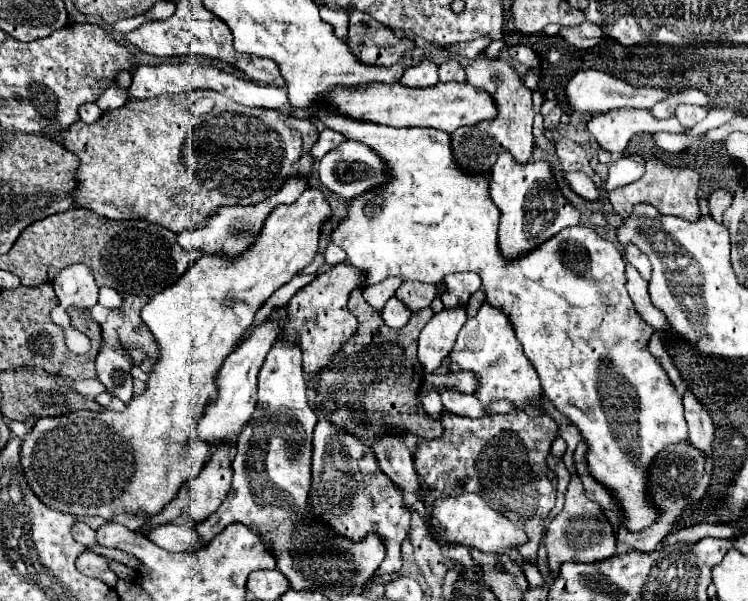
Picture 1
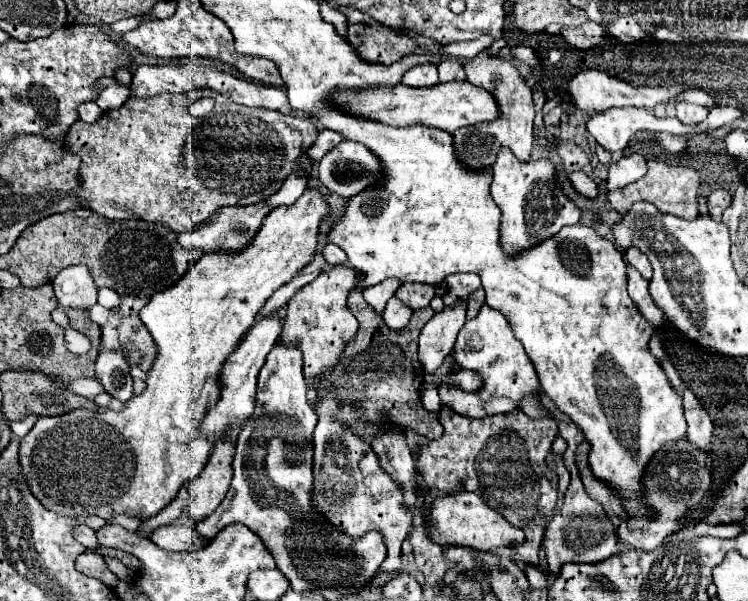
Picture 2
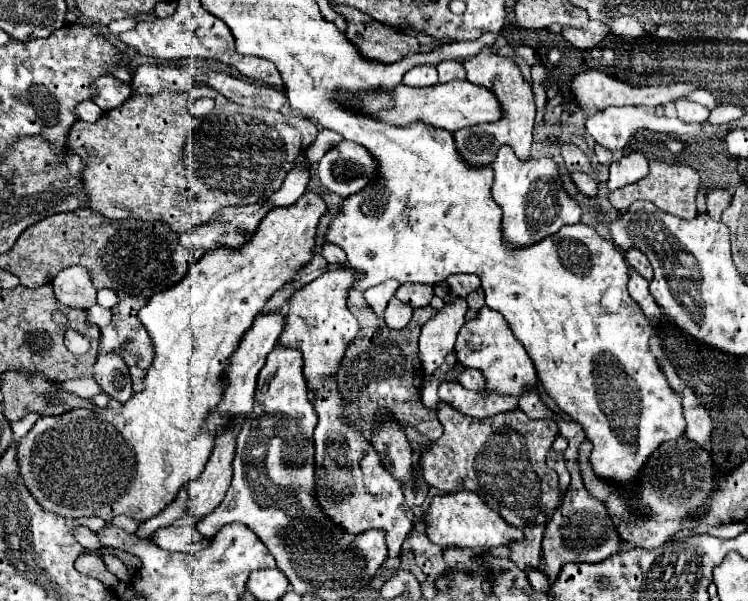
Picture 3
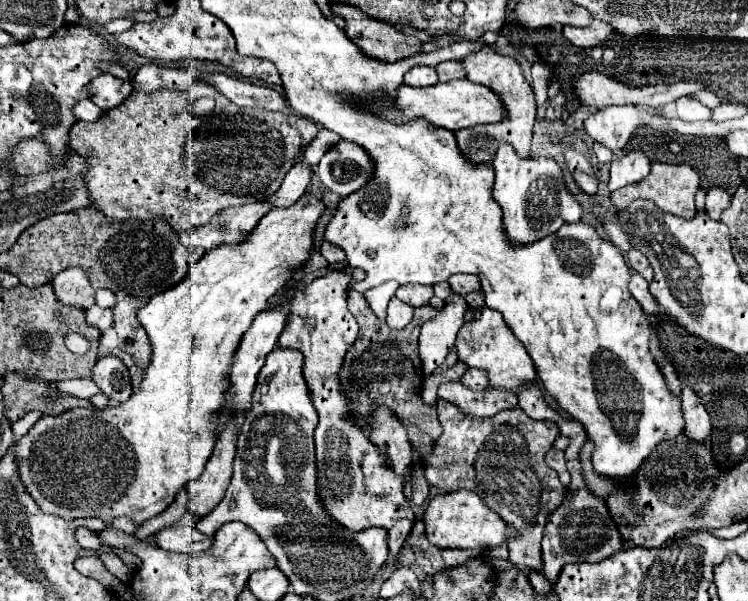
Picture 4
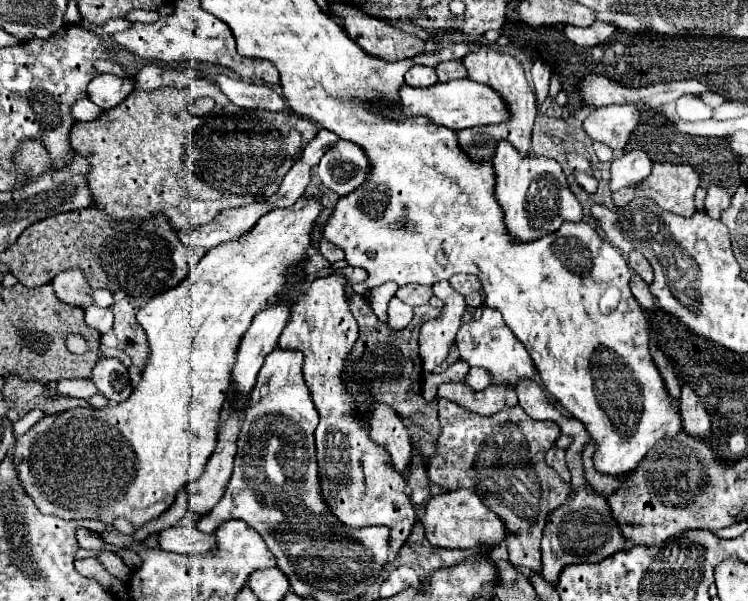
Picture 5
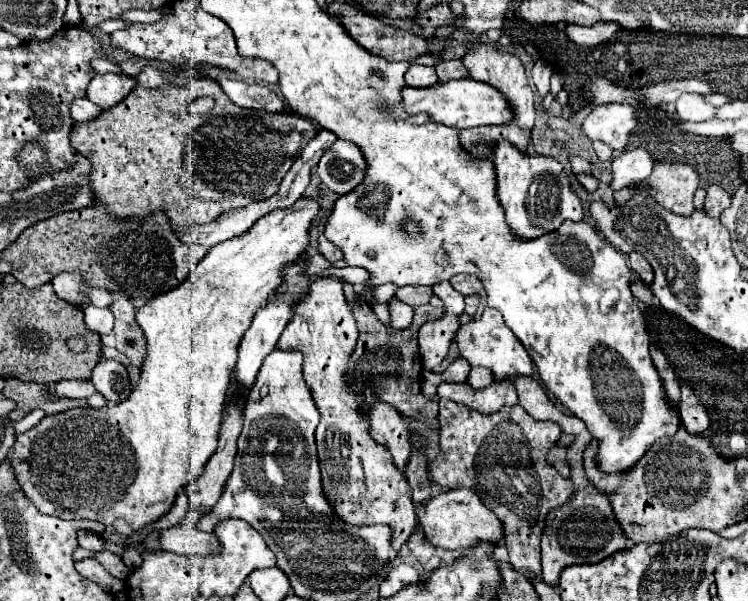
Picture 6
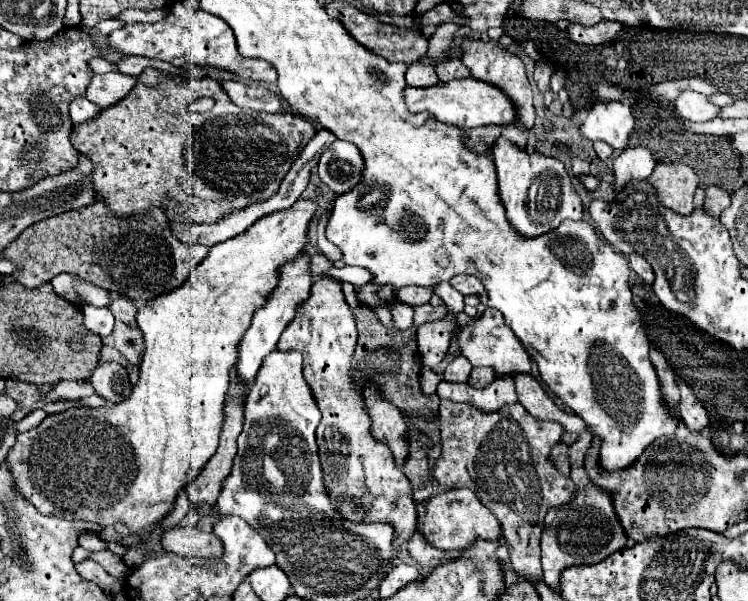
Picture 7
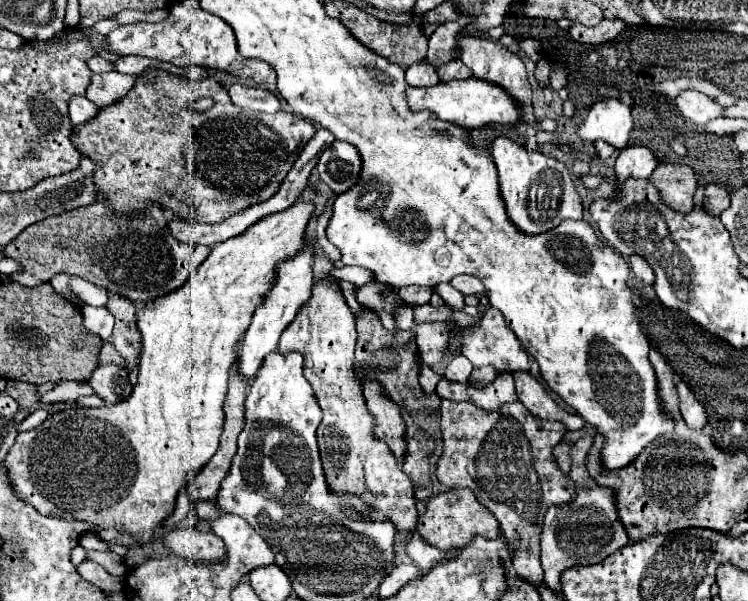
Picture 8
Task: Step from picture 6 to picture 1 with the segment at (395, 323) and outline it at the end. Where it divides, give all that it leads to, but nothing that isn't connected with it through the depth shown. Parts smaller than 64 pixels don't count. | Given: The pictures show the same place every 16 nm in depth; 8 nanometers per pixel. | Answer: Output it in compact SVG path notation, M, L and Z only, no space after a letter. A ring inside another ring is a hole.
M392 296L384 308L382 308L382 320L392 326L392 328L402 328L410 319L411 312L404 306L400 300L396 300L396 296Z

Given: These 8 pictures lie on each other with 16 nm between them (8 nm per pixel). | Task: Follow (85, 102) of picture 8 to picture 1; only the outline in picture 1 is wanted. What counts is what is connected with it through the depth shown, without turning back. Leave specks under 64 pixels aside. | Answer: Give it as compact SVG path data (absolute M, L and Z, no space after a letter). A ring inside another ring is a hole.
M82 104L78 112L80 112L80 120L82 122L88 122L88 124L90 122L96 122L100 118L100 114L102 114L96 104Z

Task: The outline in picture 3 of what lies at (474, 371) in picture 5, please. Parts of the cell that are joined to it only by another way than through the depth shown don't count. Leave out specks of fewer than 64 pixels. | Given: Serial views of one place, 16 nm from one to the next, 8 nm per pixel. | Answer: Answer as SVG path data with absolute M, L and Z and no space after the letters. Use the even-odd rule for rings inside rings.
M464 370L462 374L458 374L454 380L450 382L456 382L456 384L462 384L462 388L466 390L474 390L474 392L480 392L480 384L484 384L484 376L480 376L480 372L472 372L472 370Z

